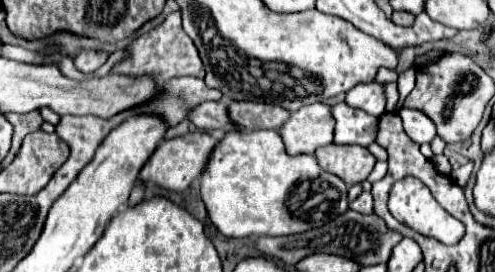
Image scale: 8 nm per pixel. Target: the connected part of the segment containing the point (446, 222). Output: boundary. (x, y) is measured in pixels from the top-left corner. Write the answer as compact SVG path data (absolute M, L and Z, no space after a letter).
M405 177L393 185L389 195L389 211L397 217L397 221L405 223L407 227L423 235L435 237L447 245L455 245L465 234L463 223L442 209L429 188L415 177Z

